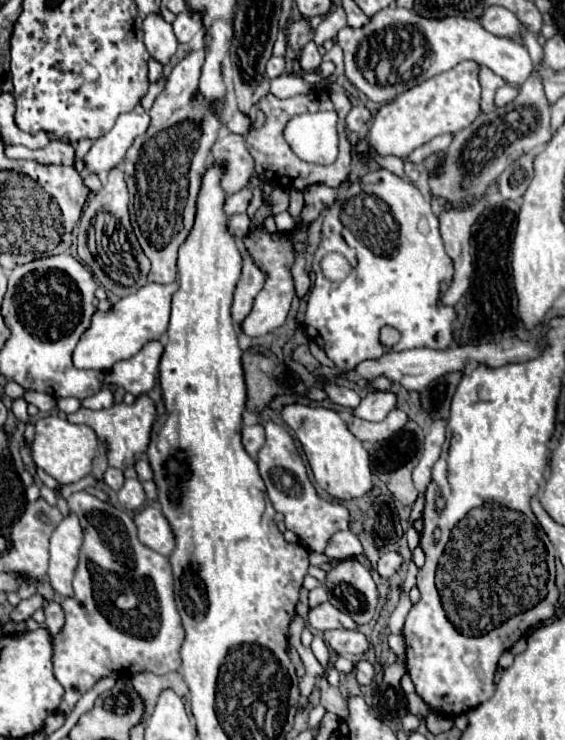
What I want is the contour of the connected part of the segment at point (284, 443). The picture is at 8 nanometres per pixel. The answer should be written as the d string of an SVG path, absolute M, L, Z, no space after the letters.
M265 422L265 436L267 440L259 450L257 464L259 474L267 486L269 500L273 508L285 516L287 530L295 532L309 550L323 552L325 544L335 532L349 530L349 512L343 504L327 504L317 496L313 484L307 478L307 468L295 448L295 442L283 426L275 422Z

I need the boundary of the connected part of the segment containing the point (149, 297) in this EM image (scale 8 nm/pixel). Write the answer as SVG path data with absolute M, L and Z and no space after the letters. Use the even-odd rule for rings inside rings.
M145 284L145 288L139 288L135 294L121 298L109 312L95 312L89 330L83 334L75 348L73 364L77 368L109 372L115 362L127 360L137 354L147 342L159 340L169 324L171 296L175 288L175 284Z

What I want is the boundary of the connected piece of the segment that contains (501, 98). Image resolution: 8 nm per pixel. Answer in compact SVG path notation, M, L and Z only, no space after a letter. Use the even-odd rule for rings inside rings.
M505 84L503 88L497 90L497 94L495 94L495 104L497 104L497 106L505 106L505 104L509 104L517 94L519 94L519 88Z

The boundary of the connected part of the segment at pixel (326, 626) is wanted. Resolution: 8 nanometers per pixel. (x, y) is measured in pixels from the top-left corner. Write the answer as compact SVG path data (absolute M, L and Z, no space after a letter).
M329 602L325 604L319 604L317 608L311 608L309 610L309 624L319 630L319 632L325 632L325 630L331 630L331 628L347 628L347 630L357 630L357 624L345 616L341 610L333 608Z

